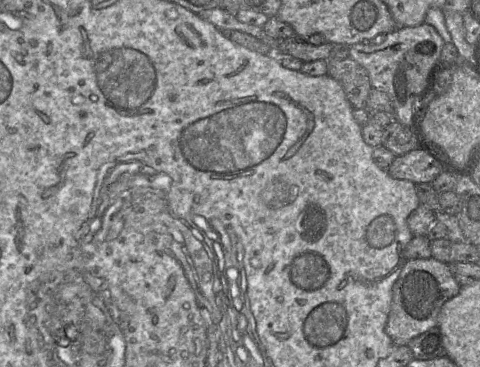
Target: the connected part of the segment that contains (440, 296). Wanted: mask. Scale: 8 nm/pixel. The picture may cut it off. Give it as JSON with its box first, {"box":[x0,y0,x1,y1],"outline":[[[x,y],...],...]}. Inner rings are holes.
{"box":[386,257,461,346],"outline":[[[433,257],[408,260],[393,287],[386,334],[396,346],[405,346],[415,337],[438,327],[438,314],[442,305],[460,292],[461,286],[452,272],[452,265]]]}

